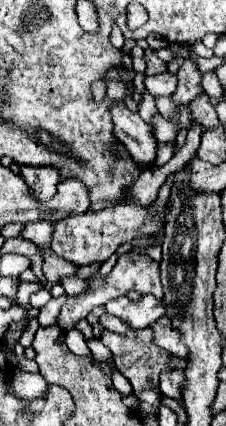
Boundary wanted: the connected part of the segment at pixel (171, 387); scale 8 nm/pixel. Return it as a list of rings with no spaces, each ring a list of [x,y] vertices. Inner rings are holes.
[[[171,370],[161,374],[161,392],[169,398],[175,398],[181,406],[183,406],[183,396],[181,396],[183,384],[185,384],[183,370]]]

